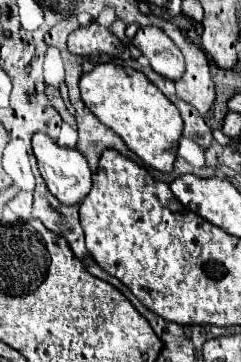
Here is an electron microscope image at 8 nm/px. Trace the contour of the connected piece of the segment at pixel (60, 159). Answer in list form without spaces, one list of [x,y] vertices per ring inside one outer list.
[[[35,133],[33,135],[33,153],[37,157],[37,165],[39,171],[47,183],[47,189],[63,203],[63,205],[77,205],[83,201],[83,197],[89,193],[89,189],[93,187],[91,181],[91,169],[85,161],[85,157],[77,151],[77,149],[65,149],[59,147],[49,135],[45,133]]]

